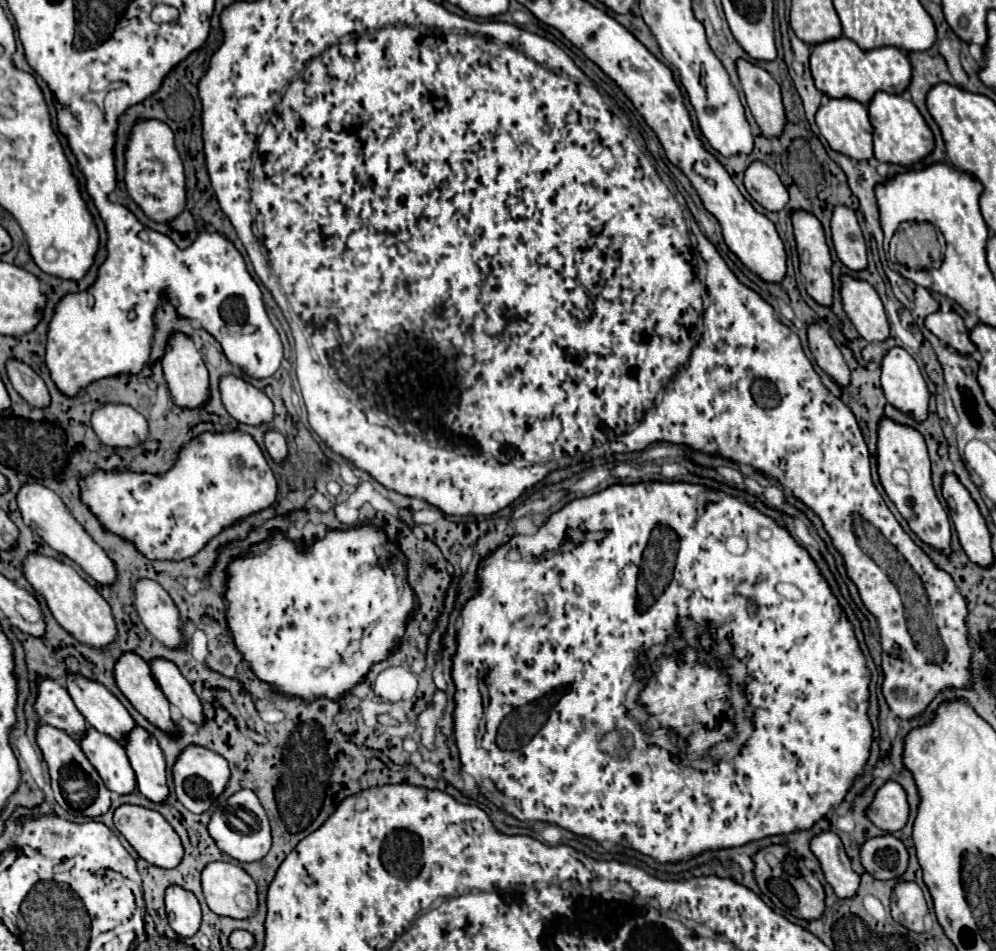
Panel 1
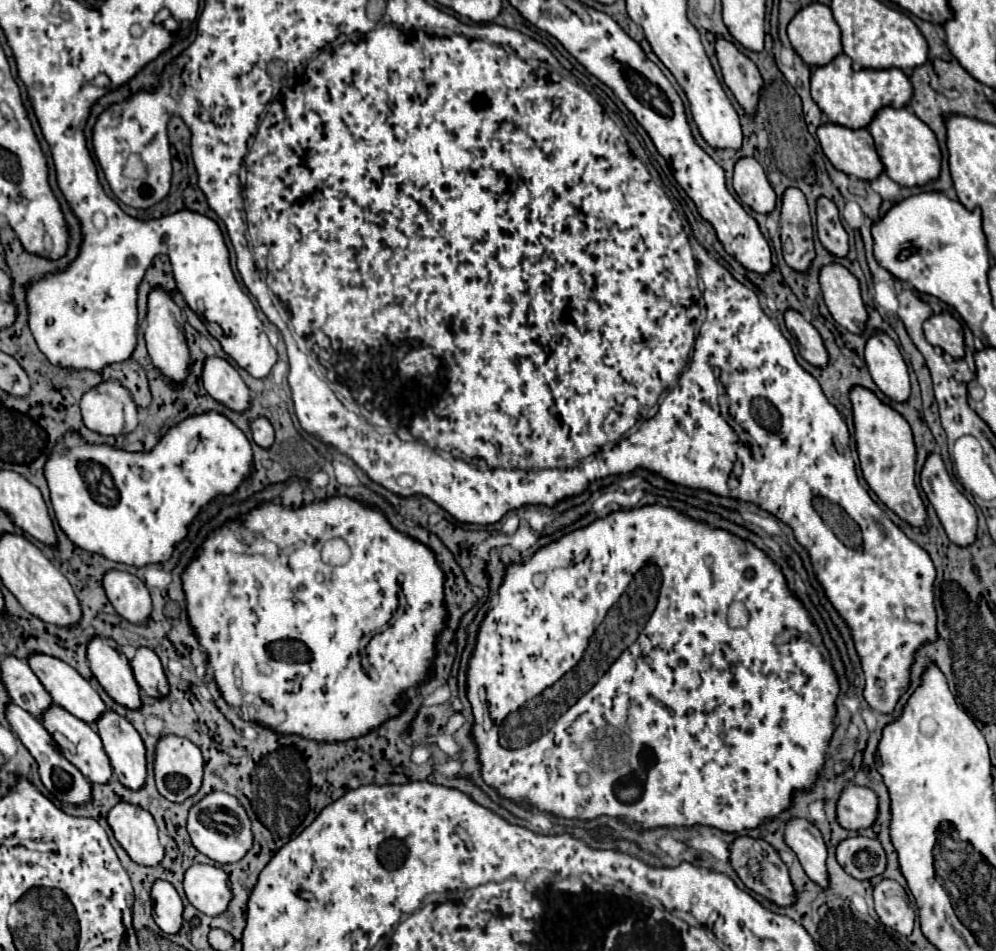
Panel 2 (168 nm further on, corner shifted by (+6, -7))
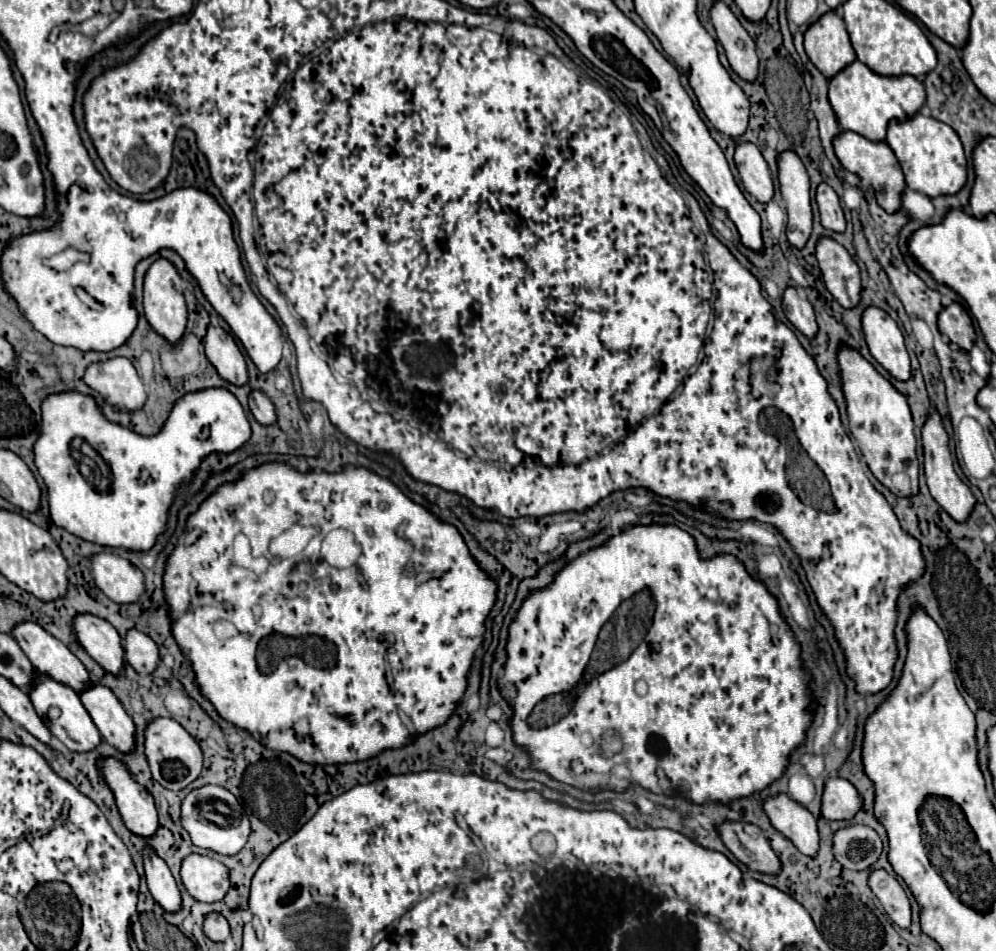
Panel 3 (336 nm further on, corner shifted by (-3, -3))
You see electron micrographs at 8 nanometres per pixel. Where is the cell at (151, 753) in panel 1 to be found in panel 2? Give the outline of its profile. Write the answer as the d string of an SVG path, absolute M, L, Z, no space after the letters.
M114 711L102 713L102 717L98 717L94 727L96 727L96 731L98 731L100 739L102 739L106 755L110 757L110 765L114 769L116 779L122 785L126 785L128 789L140 789L144 785L144 781L146 781L146 749L144 749L144 743L140 739L138 731L124 717L120 717Z

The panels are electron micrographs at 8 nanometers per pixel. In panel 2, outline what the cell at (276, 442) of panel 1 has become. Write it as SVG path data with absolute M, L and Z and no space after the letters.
M266 417L252 419L250 429L252 429L252 439L260 447L270 447L274 443L274 429L272 429L272 425L270 425L270 421Z

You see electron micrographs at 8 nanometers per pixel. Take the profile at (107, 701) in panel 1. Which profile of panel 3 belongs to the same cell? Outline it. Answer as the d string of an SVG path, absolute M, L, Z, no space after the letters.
M27 621L27 623L21 623L21 625L17 625L17 627L11 631L11 635L17 639L19 647L23 649L23 653L29 657L29 661L33 663L33 667L35 667L39 673L51 677L51 679L57 681L57 683L63 683L63 685L71 687L75 693L83 693L83 691L87 691L89 687L93 687L93 681L91 681L85 665L83 665L59 639L55 639L53 635L49 635L49 633L47 633L45 629L41 629L37 623L29 623L29 621Z

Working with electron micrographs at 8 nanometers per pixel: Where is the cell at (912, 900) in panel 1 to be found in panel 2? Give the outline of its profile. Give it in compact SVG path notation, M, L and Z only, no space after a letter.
M882 879L878 885L874 885L874 909L876 909L880 921L886 927L892 927L900 935L910 935L912 933L912 927L914 927L914 909L912 909L912 905L908 901L908 895L906 895L904 887L900 887L896 881Z

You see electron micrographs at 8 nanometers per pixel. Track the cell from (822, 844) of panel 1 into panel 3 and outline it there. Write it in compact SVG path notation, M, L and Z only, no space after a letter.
M777 795L765 801L765 813L771 825L783 833L803 855L815 857L819 851L817 819L797 801L787 795Z

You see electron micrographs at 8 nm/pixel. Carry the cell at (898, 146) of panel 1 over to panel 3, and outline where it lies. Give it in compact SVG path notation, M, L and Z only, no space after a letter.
M917 113L905 121L893 119L887 127L885 141L899 159L909 189L919 191L927 197L937 197L937 195L955 195L965 185L967 159L959 137L955 137L955 131L949 125L943 125L933 117Z

